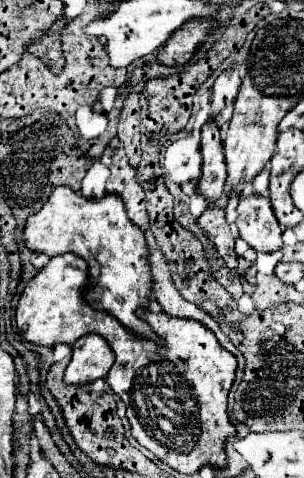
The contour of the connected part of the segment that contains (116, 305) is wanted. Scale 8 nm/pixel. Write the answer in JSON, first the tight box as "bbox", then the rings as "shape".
{"bbox":[25,186,161,344],"shape":[[[57,186],[51,192],[45,206],[27,218],[25,244],[35,252],[45,252],[49,256],[59,256],[73,252],[87,260],[91,284],[85,298],[95,304],[95,308],[109,310],[123,326],[131,332],[149,336],[161,344],[161,338],[153,328],[141,320],[135,310],[147,306],[151,296],[151,270],[149,270],[149,250],[145,246],[143,232],[127,218],[123,200],[117,194],[105,194],[101,198],[85,198],[81,192],[69,186]]]}

